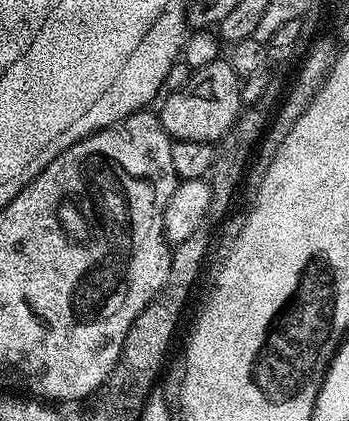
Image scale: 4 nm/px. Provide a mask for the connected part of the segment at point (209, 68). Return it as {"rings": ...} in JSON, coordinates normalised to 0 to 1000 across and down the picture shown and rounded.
{"rings":[[[636,135],[559,166],[524,209],[484,219],[476,230],[476,238],[461,238],[458,280],[490,333],[613,340],[653,323],[659,302],[685,285],[699,254],[688,181],[670,171],[656,145]]]}

